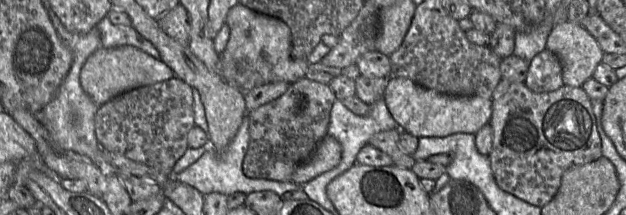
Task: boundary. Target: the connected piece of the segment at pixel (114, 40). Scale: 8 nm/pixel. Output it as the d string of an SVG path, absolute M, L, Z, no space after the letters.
M104 17L97 25L100 32L102 46L114 48L118 46L134 46L155 59L161 59L156 47L143 36L141 36L133 26L115 26L111 24L108 17Z

